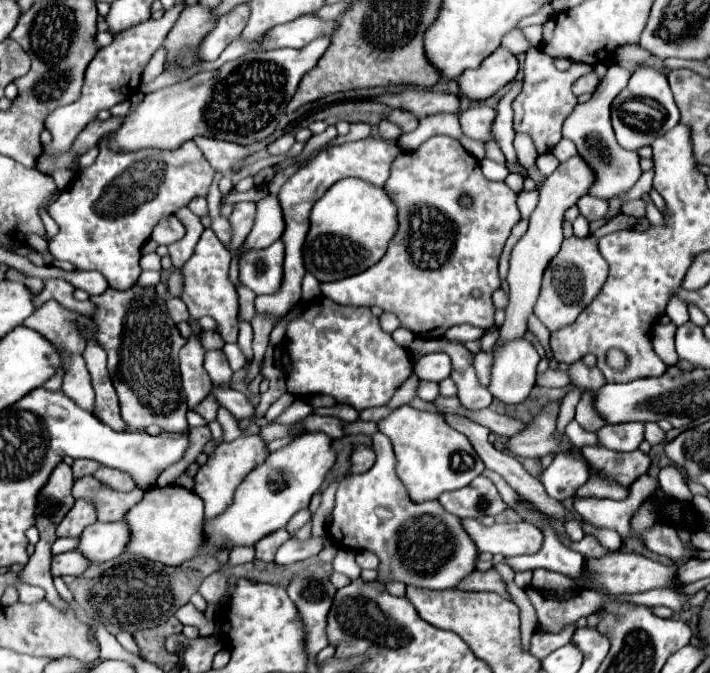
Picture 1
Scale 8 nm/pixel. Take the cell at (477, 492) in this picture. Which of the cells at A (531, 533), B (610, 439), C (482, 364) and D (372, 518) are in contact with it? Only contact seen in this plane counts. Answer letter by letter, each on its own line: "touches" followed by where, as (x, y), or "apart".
A: touches (471, 518)
B: apart
C: apart
D: touches (446, 509)

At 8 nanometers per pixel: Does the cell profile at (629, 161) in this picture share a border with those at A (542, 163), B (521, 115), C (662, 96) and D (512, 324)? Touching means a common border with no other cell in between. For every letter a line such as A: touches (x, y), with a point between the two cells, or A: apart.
A: apart
B: touches (566, 118)
C: touches (610, 116)
D: touches (591, 169)

